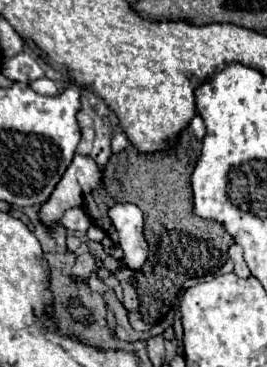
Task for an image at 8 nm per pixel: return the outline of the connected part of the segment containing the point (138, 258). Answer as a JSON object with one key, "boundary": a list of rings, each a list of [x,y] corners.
{"boundary":[[[115,204],[109,208],[109,218],[117,228],[123,260],[131,270],[139,270],[147,260],[147,242],[143,236],[143,214],[135,204]]]}

